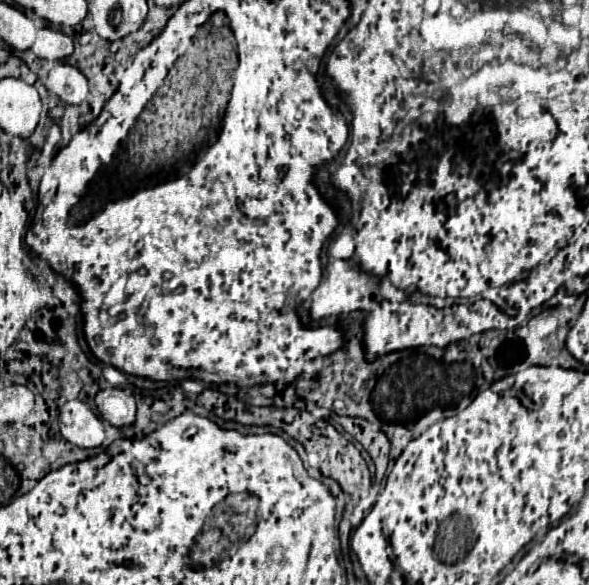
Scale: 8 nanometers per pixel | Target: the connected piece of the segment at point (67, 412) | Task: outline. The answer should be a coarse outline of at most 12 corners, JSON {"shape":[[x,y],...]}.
{"shape":[[85,402],[61,410],[61,436],[97,448],[105,424]]}

